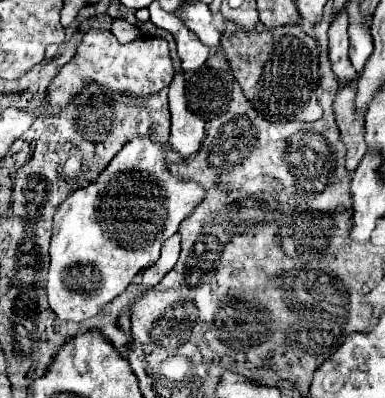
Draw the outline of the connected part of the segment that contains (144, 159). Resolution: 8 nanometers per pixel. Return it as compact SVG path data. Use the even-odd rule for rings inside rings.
M135 137L131 139L117 155L115 159L107 165L107 169L97 177L97 181L93 181L91 185L87 185L85 189L77 189L67 201L61 203L57 215L55 215L55 221L53 221L53 235L51 235L51 247L49 247L49 253L51 253L51 265L49 265L49 275L47 275L47 297L49 297L49 305L51 309L55 311L55 315L63 321L83 321L83 319L89 319L89 317L95 317L103 305L111 303L117 295L121 295L127 285L131 283L131 279L145 267L153 265L157 259L159 259L159 249L163 245L163 241L167 241L177 229L179 229L179 223L193 211L193 207L205 197L205 191L203 187L199 187L195 181L185 181L185 179L177 179L173 177L167 167L165 167L165 155L163 155L163 147L161 143L155 143L151 141L149 137Z

